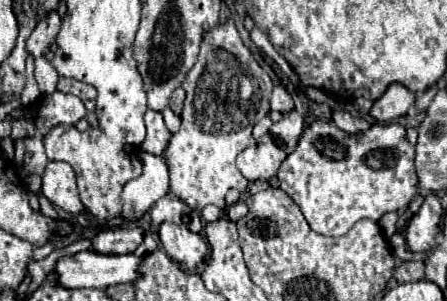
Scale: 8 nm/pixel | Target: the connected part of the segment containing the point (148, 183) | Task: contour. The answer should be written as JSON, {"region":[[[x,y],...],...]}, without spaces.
{"region":[[[141,151],[139,157],[143,173],[137,179],[129,181],[121,193],[123,217],[127,221],[139,219],[159,197],[167,195],[169,191],[169,167],[165,157],[157,157],[147,151]]]}

